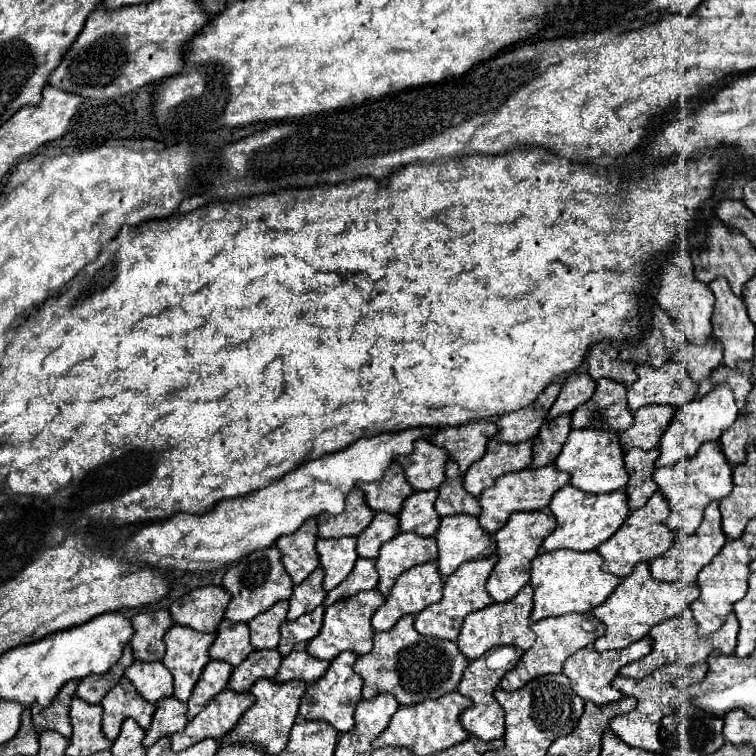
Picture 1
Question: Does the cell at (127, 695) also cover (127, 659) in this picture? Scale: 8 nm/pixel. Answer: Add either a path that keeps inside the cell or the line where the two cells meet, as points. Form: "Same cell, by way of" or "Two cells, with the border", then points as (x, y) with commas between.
Two cells, with the border (100, 704), (108, 694), (108, 691), (125, 676)

